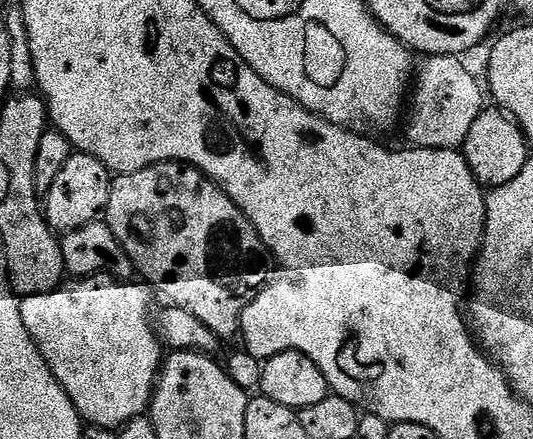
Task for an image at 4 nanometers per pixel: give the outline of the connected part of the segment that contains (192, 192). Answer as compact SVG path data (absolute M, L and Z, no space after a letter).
M165 161L135 173L123 173L111 180L104 220L129 255L137 276L151 286L161 300L163 297L166 305L175 305L196 315L200 323L212 327L219 339L239 336L242 313L263 288L266 265L262 260L268 253L260 247L258 232L252 223L216 182L181 161Z

